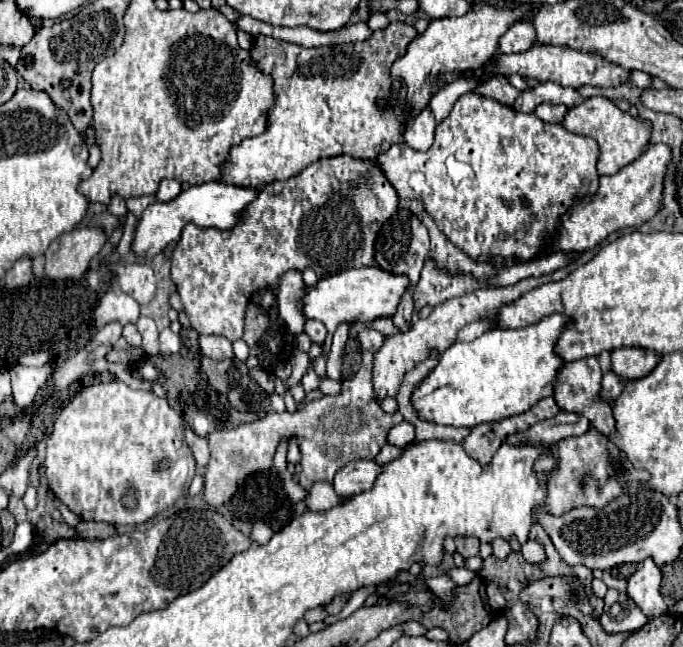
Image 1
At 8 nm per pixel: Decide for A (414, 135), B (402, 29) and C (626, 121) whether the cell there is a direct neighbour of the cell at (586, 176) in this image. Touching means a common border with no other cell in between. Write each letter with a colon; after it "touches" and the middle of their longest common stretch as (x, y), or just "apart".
A: touches (421, 150)
B: touches (388, 148)
C: touches (590, 137)

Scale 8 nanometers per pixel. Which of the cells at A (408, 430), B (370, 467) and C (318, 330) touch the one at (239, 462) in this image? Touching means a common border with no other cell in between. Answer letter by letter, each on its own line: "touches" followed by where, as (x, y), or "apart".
A: touches (390, 430)
B: touches (348, 463)
C: apart

